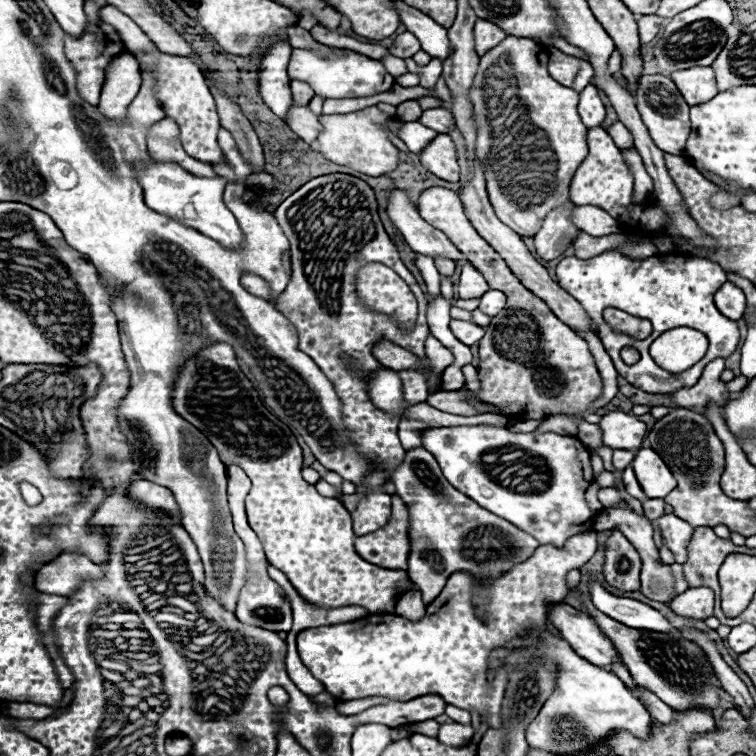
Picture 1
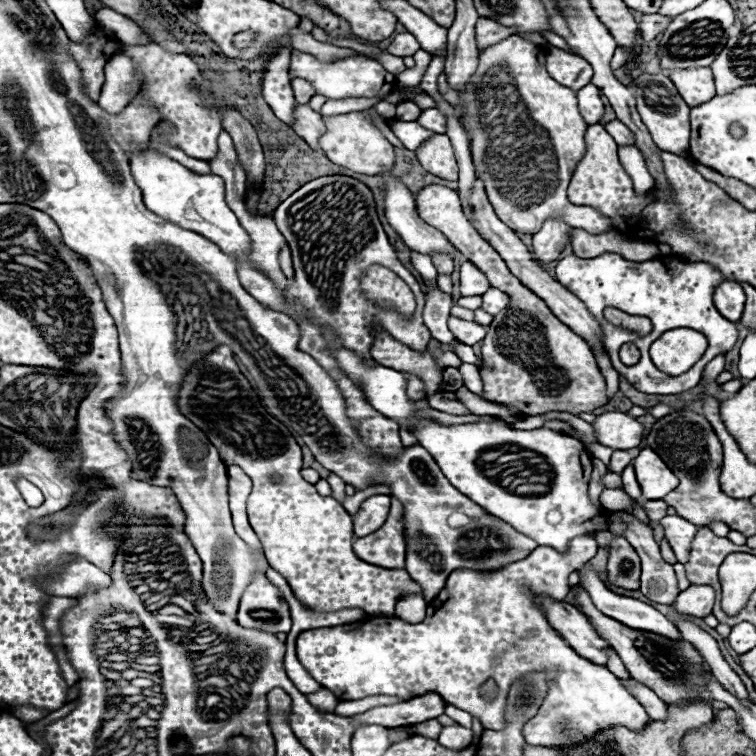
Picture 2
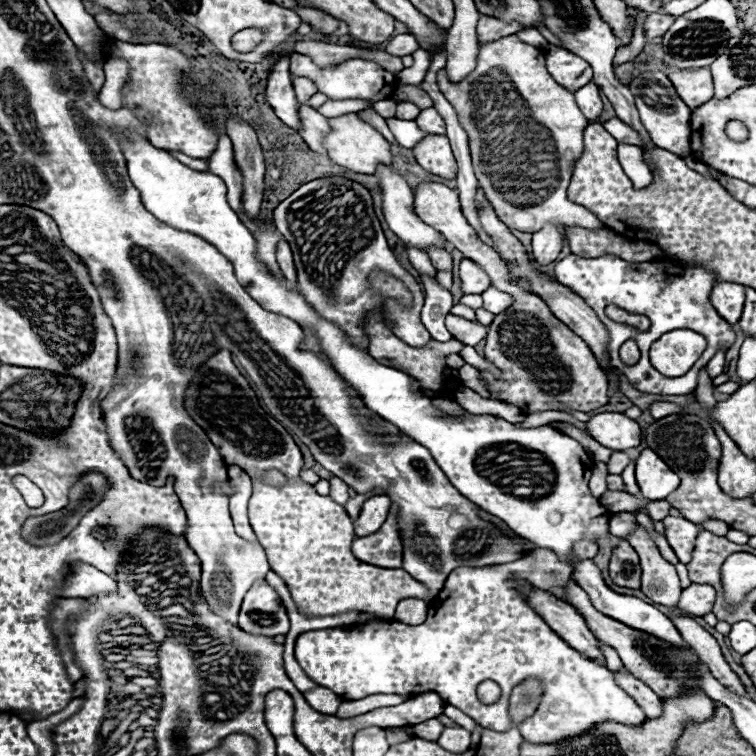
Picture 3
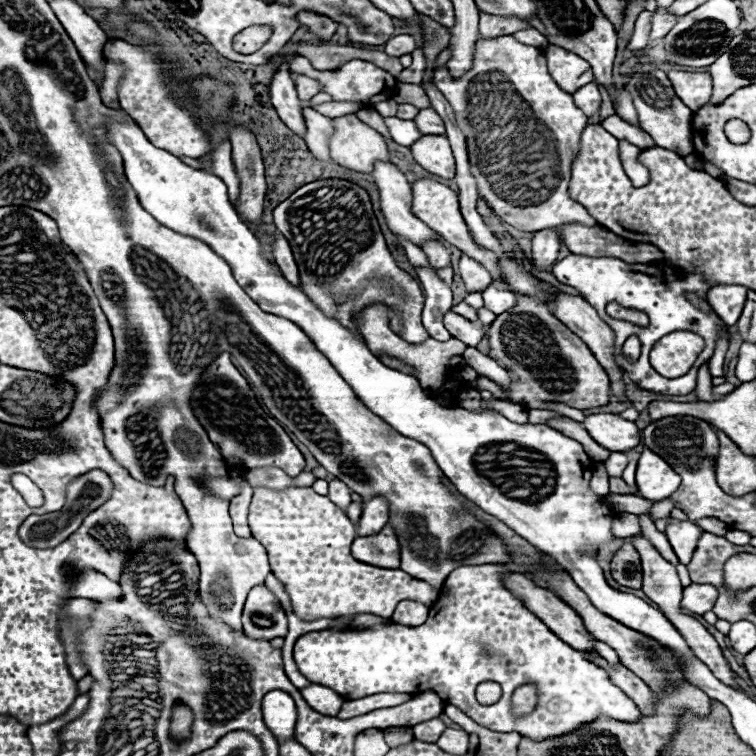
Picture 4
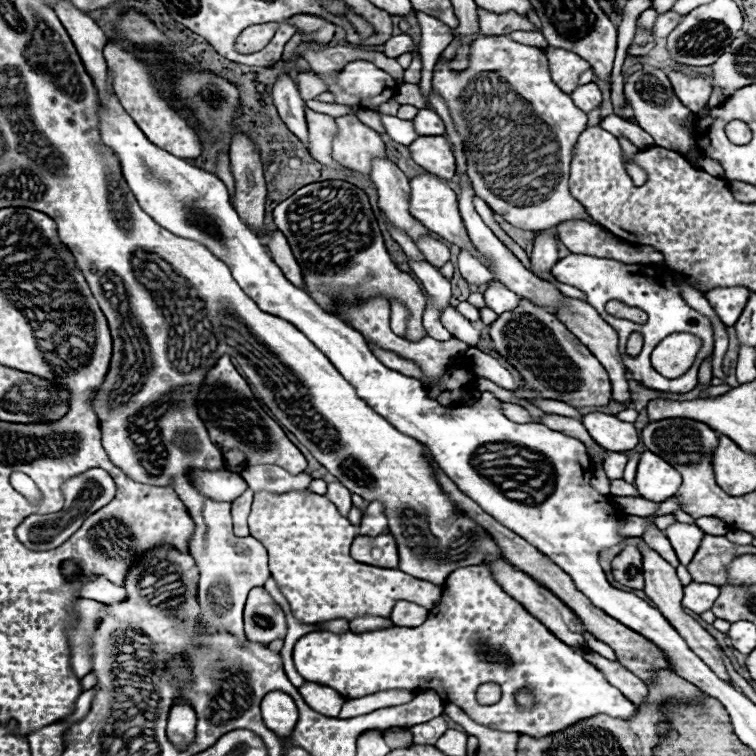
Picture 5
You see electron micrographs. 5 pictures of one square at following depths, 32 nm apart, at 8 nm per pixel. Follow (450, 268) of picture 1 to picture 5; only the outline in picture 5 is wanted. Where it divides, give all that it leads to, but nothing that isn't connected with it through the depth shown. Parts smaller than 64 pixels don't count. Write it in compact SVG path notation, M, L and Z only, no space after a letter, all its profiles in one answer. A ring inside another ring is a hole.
M424 236L420 240L416 240L416 246L418 250L424 254L424 258L434 264L434 266L444 266L448 260L450 260L450 250L444 242L432 238L432 236Z

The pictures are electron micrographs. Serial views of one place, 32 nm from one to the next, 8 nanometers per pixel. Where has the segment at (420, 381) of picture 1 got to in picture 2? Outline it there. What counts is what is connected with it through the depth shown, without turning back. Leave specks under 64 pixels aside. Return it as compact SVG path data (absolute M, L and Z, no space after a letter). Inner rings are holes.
M404 374L408 378L408 396L412 396L414 400L416 398L424 398L426 396L426 390L424 390L424 384L418 376L414 374Z

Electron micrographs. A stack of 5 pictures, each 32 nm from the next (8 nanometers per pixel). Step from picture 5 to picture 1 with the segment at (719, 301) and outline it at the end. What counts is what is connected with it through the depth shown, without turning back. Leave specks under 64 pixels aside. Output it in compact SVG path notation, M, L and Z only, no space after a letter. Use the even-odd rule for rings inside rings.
M724 282L714 294L714 304L730 320L740 320L746 310L746 296L740 288L736 288L736 284Z

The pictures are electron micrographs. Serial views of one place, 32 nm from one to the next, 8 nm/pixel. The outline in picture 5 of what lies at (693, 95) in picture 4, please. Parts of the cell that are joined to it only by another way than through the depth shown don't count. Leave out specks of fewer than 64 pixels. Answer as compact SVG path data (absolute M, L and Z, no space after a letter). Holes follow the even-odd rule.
M670 72L668 74L670 82L672 82L672 88L676 92L676 96L680 98L680 102L694 114L698 114L702 108L706 108L708 104L708 98L712 94L712 86L710 86L710 80L706 78L688 78L680 72Z

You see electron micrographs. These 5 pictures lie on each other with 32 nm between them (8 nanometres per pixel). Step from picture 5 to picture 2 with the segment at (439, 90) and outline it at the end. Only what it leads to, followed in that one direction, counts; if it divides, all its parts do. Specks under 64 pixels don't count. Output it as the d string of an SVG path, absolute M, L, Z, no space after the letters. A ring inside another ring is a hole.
M512 34L500 40L494 46L488 46L480 52L478 70L472 74L468 86L462 92L448 86L444 72L438 76L440 94L452 104L458 106L464 116L462 122L466 130L472 134L472 160L476 166L476 174L484 182L484 190L488 194L490 204L496 210L496 216L508 224L512 230L522 234L536 234L544 220L562 218L574 228L584 228L588 232L608 232L614 230L608 218L600 216L600 212L588 206L576 206L568 200L566 188L572 178L572 172L580 158L586 152L584 132L588 124L580 118L576 92L564 88L546 72L546 50L522 40Z

